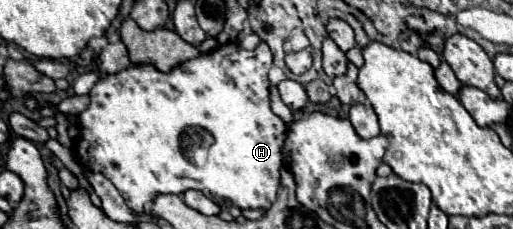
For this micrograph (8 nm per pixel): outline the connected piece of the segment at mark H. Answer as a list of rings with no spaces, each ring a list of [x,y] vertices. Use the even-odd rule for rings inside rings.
[[[226,43],[206,55],[198,55],[190,61],[180,63],[170,73],[162,73],[150,65],[130,65],[116,75],[106,75],[92,87],[90,105],[80,115],[82,137],[76,147],[76,155],[88,171],[106,175],[134,213],[142,213],[158,193],[182,195],[188,189],[202,191],[222,209],[240,207],[268,211],[280,187],[280,169],[284,159],[282,143],[288,131],[286,123],[270,109],[270,67],[272,51],[270,47],[266,47],[266,43],[260,43],[252,51],[246,51],[236,43]],[[198,129],[204,129],[214,137],[214,143],[210,145],[212,175],[208,171],[208,165],[194,165],[182,151],[194,149],[198,145]],[[194,133],[196,143],[192,139]],[[186,137],[190,139],[188,145],[184,141]]]

